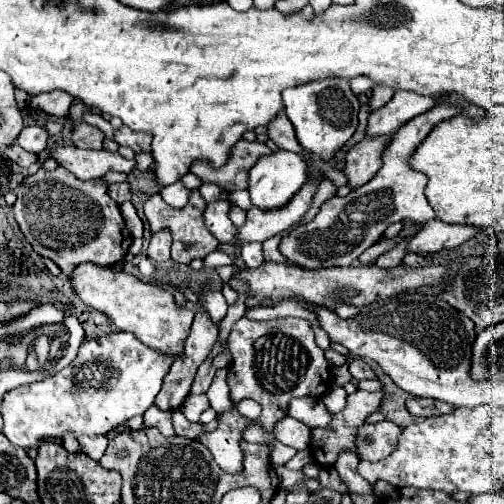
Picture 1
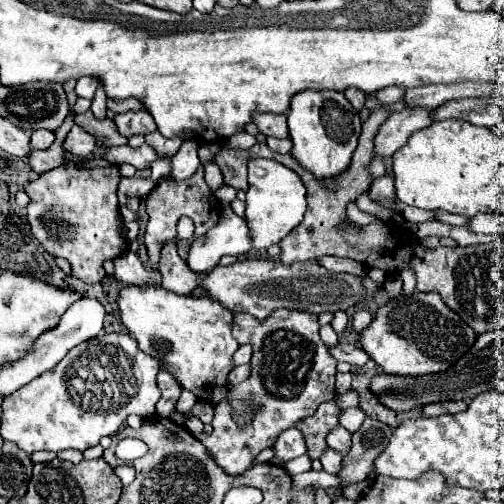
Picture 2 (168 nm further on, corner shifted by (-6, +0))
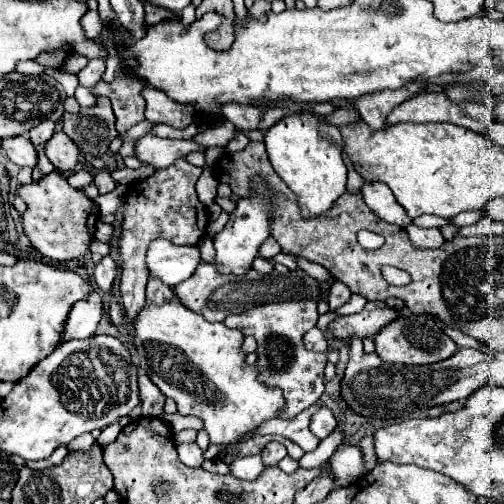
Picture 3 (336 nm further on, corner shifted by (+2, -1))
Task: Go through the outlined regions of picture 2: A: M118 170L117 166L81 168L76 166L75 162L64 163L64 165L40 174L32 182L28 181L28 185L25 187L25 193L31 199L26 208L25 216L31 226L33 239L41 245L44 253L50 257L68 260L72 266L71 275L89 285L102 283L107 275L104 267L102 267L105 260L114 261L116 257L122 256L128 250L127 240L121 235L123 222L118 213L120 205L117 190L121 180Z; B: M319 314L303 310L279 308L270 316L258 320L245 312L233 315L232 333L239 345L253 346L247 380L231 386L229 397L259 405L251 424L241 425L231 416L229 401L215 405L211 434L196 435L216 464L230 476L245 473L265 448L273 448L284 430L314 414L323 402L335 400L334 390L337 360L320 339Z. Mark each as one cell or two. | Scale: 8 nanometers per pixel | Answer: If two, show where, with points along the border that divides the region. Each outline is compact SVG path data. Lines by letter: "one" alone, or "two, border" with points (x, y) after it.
A: one
B: one

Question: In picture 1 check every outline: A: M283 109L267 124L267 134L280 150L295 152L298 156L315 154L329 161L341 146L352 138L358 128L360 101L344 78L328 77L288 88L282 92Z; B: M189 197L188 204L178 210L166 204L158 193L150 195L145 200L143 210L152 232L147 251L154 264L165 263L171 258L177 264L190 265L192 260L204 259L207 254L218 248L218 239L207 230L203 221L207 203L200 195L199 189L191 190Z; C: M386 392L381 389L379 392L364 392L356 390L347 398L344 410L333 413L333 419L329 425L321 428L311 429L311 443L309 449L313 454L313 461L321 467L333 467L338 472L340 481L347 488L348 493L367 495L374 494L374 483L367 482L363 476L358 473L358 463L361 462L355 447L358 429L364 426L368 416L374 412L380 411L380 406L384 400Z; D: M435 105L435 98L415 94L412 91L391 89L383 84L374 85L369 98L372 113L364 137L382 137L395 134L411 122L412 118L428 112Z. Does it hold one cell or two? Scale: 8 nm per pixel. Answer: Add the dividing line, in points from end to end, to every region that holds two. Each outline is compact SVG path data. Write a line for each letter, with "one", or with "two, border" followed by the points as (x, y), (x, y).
A: two, border (282, 111), (293, 125), (297, 141), (307, 152)
B: two, border (152, 233), (158, 229), (165, 228), (171, 234), (171, 257)
C: two, border (356, 452), (344, 450), (335, 460), (333, 467)
D: two, border (397, 89), (385, 104), (372, 111)

